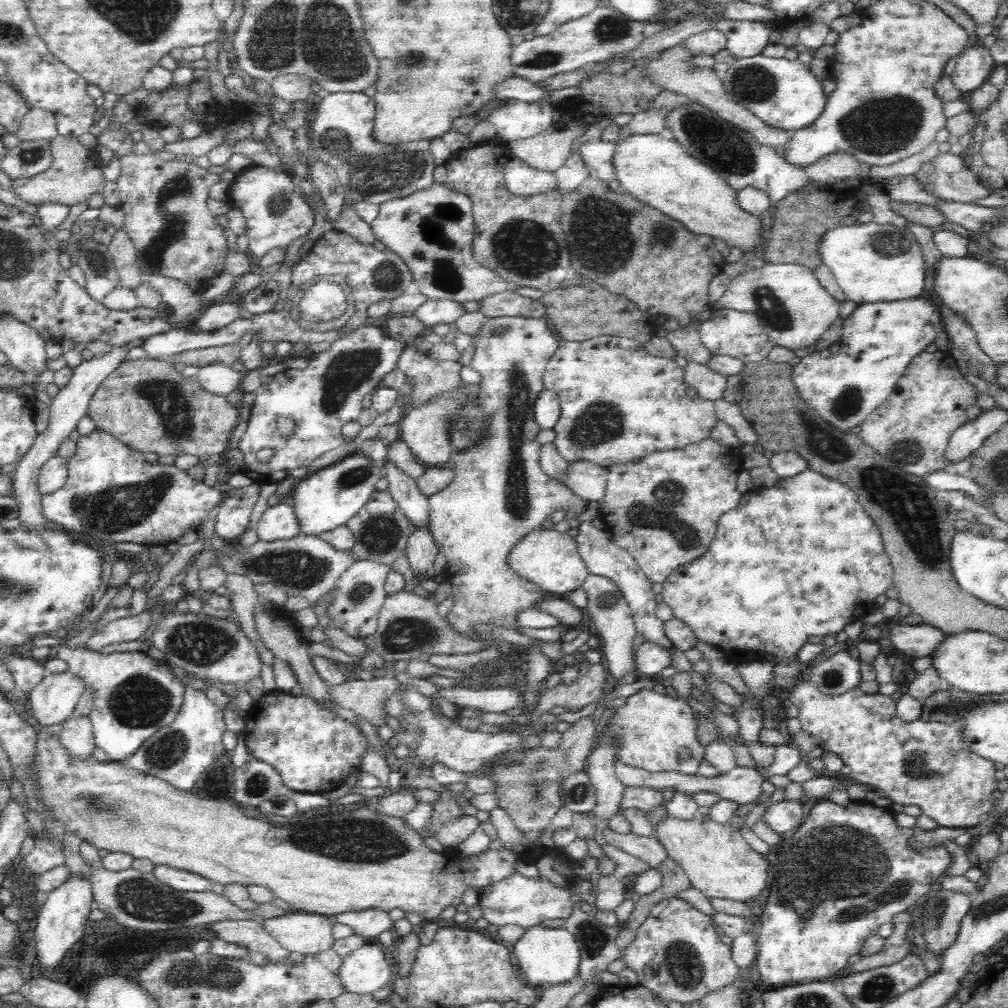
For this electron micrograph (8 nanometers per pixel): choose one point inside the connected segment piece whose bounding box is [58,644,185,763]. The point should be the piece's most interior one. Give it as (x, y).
(135, 695)

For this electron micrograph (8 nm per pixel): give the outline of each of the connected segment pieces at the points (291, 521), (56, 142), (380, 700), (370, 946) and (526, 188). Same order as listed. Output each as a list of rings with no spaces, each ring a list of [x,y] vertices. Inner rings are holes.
[[[290,494],[281,498],[277,506],[264,512],[256,532],[262,541],[287,540],[302,535]]]
[[[56,135],[51,140],[54,162],[53,165],[44,172],[31,176],[30,178],[10,179],[10,190],[22,202],[34,204],[63,204],[64,206],[76,206],[88,199],[96,197],[102,191],[105,184],[102,175],[102,163],[95,152],[95,149],[88,149],[80,145],[77,139],[64,138]]]
[[[393,674],[388,677],[374,677],[372,680],[351,680],[341,685],[329,685],[330,699],[340,708],[354,711],[374,726],[386,725],[386,701],[396,693],[398,680]]]
[[[369,942],[346,955],[339,969],[339,980],[346,992],[372,994],[392,982],[394,967],[387,963],[384,948]]]
[[[516,158],[504,167],[507,189],[516,196],[534,196],[558,190],[555,173],[536,170]]]

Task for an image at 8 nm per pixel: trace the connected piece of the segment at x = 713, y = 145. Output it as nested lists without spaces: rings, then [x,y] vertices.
[[[679,102],[673,110],[665,114],[665,129],[670,131],[672,138],[678,141],[690,156],[696,157],[702,164],[719,173],[729,187],[754,187],[770,197],[771,207],[761,216],[764,230],[769,230],[772,212],[779,200],[800,190],[810,181],[804,166],[788,162],[776,148],[760,144],[752,134],[717,117],[716,113],[700,106],[698,102]]]

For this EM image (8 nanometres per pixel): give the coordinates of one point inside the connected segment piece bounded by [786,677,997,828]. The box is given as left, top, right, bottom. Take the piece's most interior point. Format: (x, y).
(923, 763)

